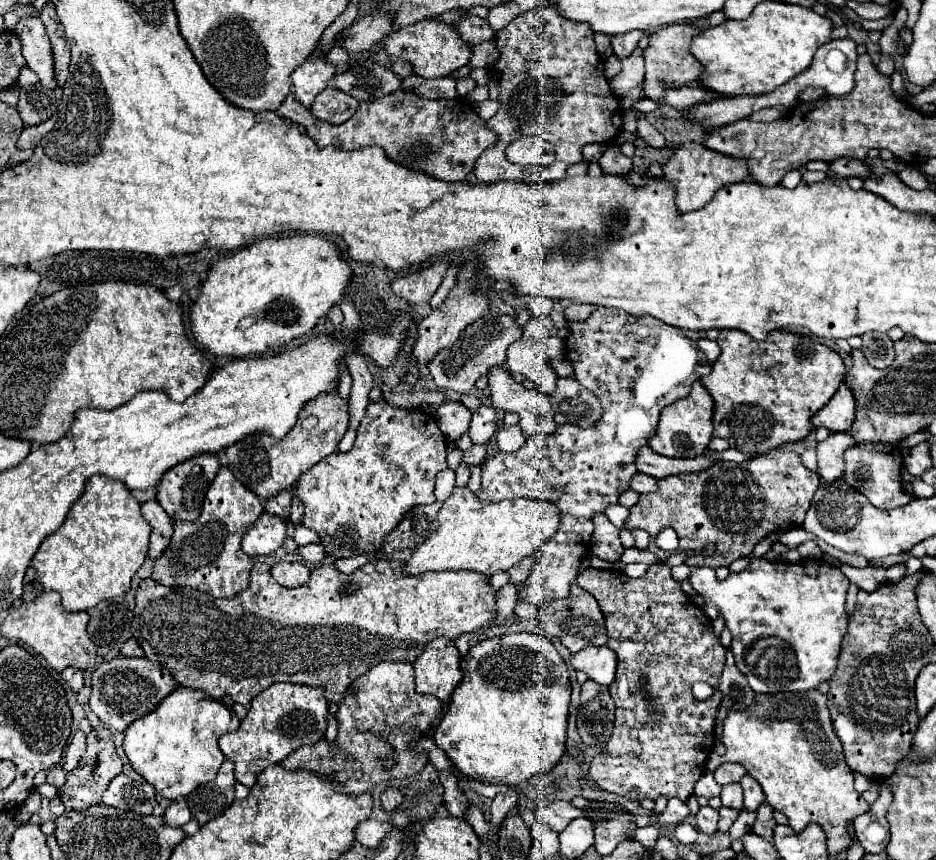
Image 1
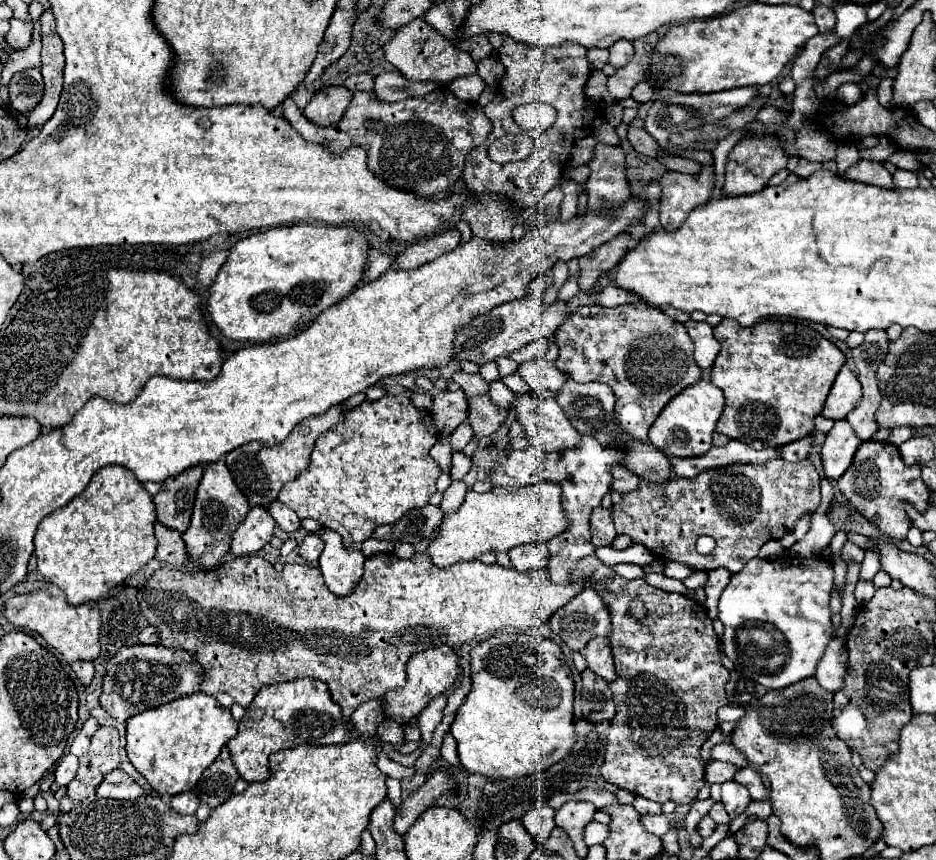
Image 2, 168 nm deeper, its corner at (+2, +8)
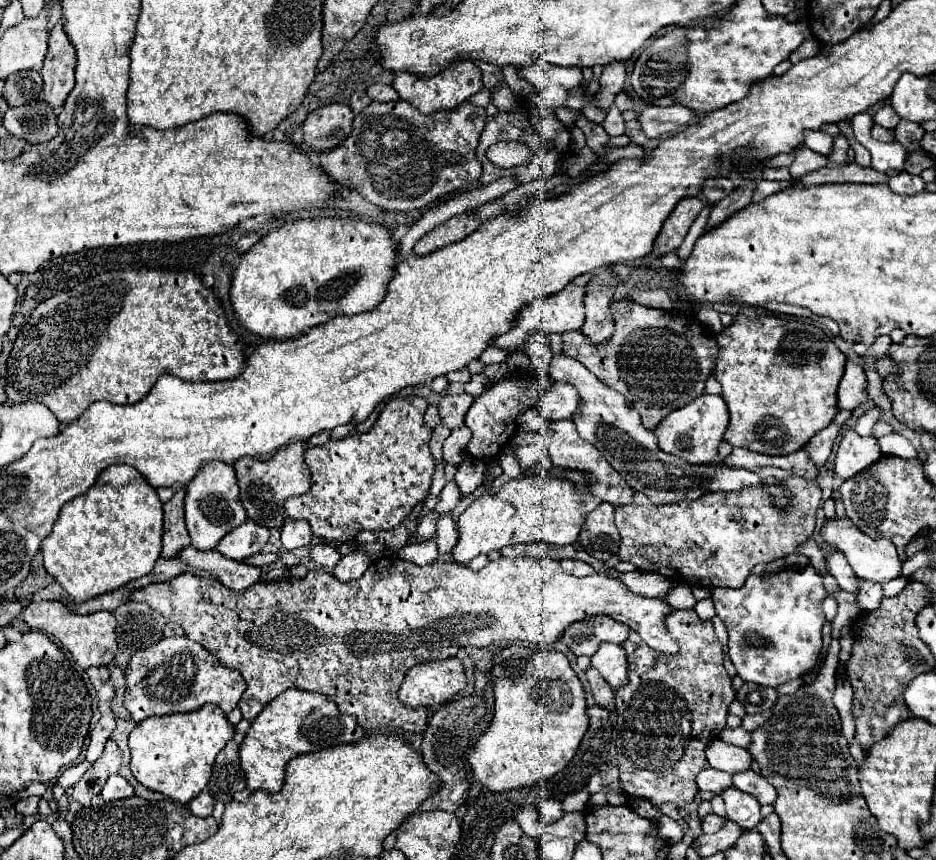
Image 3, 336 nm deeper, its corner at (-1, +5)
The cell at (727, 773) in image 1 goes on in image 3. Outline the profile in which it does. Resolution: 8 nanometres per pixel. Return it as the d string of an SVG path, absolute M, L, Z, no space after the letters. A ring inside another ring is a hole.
M704 769L698 777L696 783L700 787L700 791L712 791L712 793L722 793L724 789L732 787L732 775L718 771L718 769Z

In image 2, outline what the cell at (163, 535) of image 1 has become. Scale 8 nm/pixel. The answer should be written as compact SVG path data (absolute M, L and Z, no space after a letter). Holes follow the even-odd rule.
M157 522L155 538L159 542L155 558L167 564L189 564L191 562L191 558L187 556L185 542L177 530L167 530L163 524Z

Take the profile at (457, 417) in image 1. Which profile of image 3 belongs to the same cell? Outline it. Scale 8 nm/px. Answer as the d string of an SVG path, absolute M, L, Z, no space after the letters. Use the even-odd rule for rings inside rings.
M470 393L460 395L444 395L438 403L442 425L448 429L458 429L464 425L464 415L470 409L474 397Z

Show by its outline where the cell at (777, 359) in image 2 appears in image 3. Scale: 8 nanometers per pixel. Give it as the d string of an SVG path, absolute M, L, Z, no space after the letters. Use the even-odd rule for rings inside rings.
M736 317L732 321L732 325L728 325L726 329L722 329L716 335L716 343L718 343L718 361L716 361L716 369L714 369L714 377L716 381L722 385L722 397L728 405L730 411L730 423L728 429L724 433L724 441L728 441L732 447L744 447L750 451L758 451L758 453L766 453L766 455L788 455L794 453L798 449L802 449L820 429L828 427L834 419L834 415L838 413L836 409L836 387L840 383L840 377L844 373L844 365L846 365L846 355L832 343L832 339L818 327L810 325L810 323L800 323L800 321L782 321L778 317L760 317L760 319L748 319L748 317Z

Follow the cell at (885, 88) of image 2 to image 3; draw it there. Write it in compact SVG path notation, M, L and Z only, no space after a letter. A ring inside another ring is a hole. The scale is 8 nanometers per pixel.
M884 105L878 109L878 113L874 115L874 123L886 127L886 129L894 129L898 125L900 117L894 113L894 107L892 105Z

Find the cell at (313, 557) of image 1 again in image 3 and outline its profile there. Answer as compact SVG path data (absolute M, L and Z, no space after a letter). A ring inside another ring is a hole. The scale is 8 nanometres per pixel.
M318 543L318 545L314 545L314 547L310 549L310 559L312 559L316 565L324 567L326 571L332 571L334 565L338 563L338 559L340 559L340 553L338 553L336 547L330 545L330 543Z

